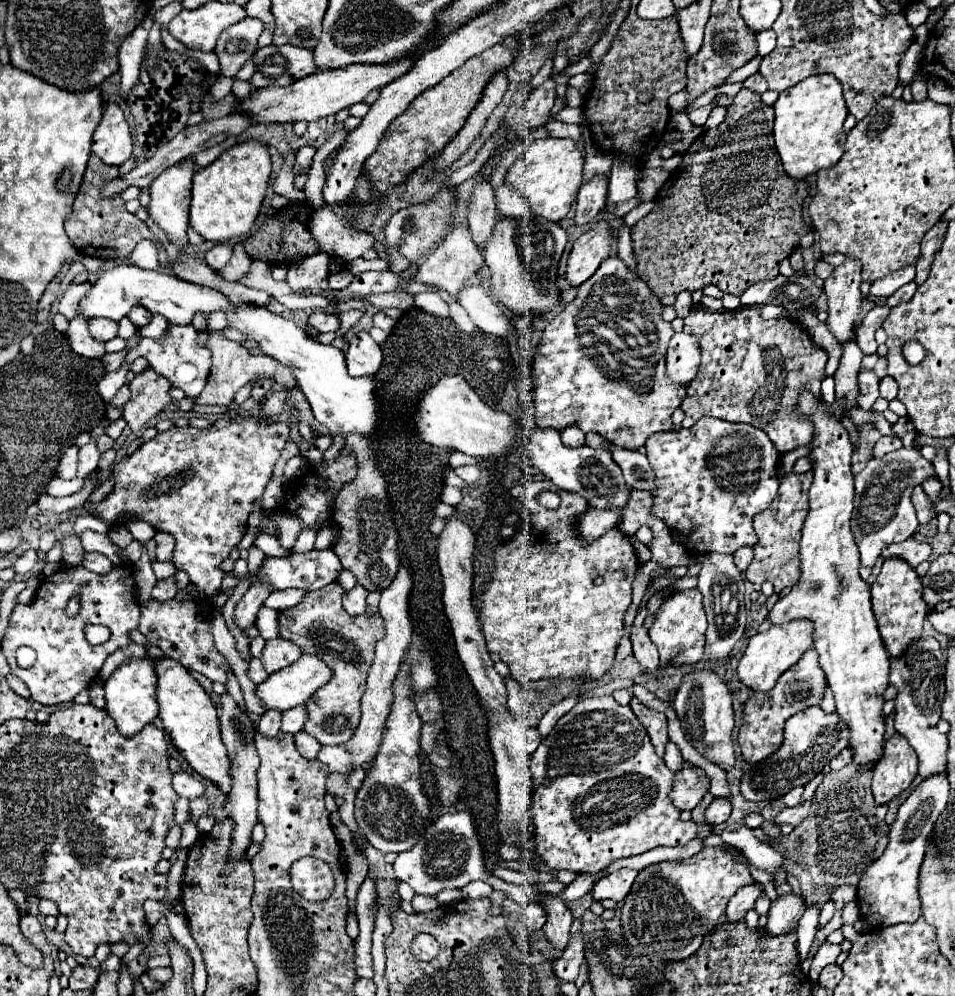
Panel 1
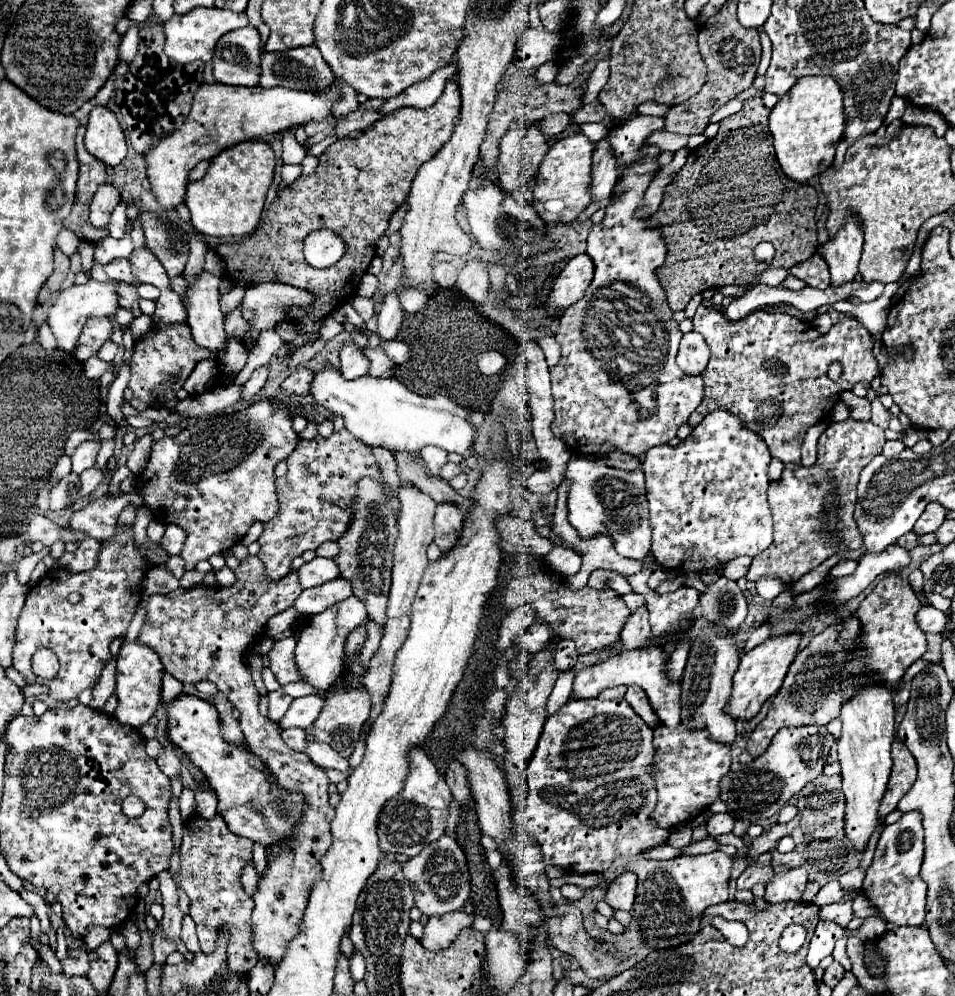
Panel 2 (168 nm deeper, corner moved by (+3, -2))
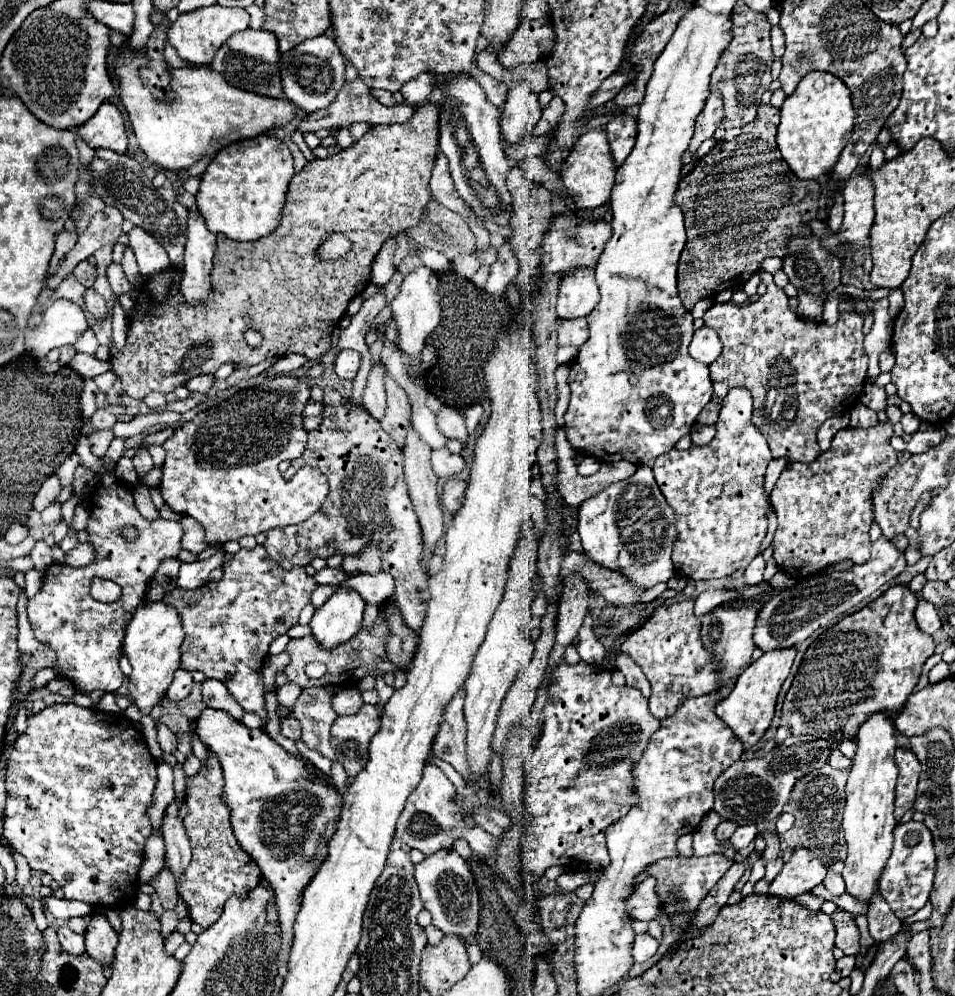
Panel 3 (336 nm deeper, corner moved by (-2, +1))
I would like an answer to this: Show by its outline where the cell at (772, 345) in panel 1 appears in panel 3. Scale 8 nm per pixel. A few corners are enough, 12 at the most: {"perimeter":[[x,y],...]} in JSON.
{"perimeter":[[766,293],[703,321],[713,425],[731,387],[775,459],[811,463],[817,429],[867,381],[863,317],[833,327]]}

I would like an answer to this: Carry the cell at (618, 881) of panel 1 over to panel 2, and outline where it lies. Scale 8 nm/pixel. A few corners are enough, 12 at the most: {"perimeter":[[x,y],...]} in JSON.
{"perimeter":[[624,872],[608,886],[604,902],[614,910],[632,910],[636,878]]}

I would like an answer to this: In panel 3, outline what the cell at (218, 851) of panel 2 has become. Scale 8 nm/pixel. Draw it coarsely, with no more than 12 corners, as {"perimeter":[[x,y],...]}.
{"perimeter":[[217,757],[187,781],[193,859],[179,885],[201,927],[261,871],[233,835]]}

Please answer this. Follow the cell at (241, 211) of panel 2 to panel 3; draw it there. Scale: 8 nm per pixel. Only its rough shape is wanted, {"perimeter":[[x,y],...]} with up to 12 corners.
{"perimeter":[[275,135],[221,149],[197,207],[255,241],[285,205],[293,157]]}

